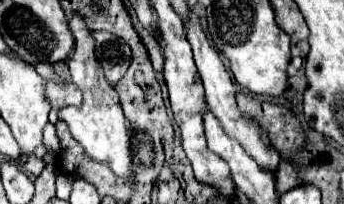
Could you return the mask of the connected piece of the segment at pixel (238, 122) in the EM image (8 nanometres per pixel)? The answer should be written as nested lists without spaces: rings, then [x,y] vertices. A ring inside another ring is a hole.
[[[190,19],[190,23],[186,25],[186,35],[188,35],[188,41],[190,41],[192,51],[194,51],[194,61],[196,61],[196,65],[198,65],[198,73],[200,73],[202,83],[204,83],[204,89],[206,89],[206,101],[208,101],[210,111],[214,113],[214,117],[218,117],[218,121],[220,121],[224,133],[230,135],[230,137],[234,137],[234,139],[246,149],[246,153],[248,153],[254,161],[258,161],[260,169],[268,169],[268,171],[276,177],[278,165],[280,165],[280,161],[282,161],[282,159],[280,159],[280,153],[274,151],[274,145],[272,145],[270,141],[266,141],[266,139],[260,135],[260,129],[240,113],[240,109],[238,109],[238,105],[236,105],[236,85],[232,83],[232,77],[230,77],[228,71],[224,69],[224,63],[222,63],[220,55],[210,47],[210,43],[208,43],[206,35],[202,33],[202,29],[200,29],[200,25],[198,25],[196,19]]]

